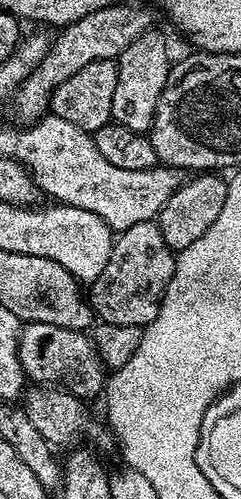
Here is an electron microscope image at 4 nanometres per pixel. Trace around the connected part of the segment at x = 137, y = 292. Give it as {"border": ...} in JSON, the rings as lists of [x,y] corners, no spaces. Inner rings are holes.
{"border":[[[155,221],[139,222],[134,224],[134,228],[119,231],[112,244],[110,260],[106,260],[106,268],[102,268],[98,280],[90,283],[90,305],[93,315],[106,324],[141,328],[150,325],[158,316],[161,304],[164,303],[164,293],[174,276],[175,267],[176,254],[166,244],[160,227]]]}

